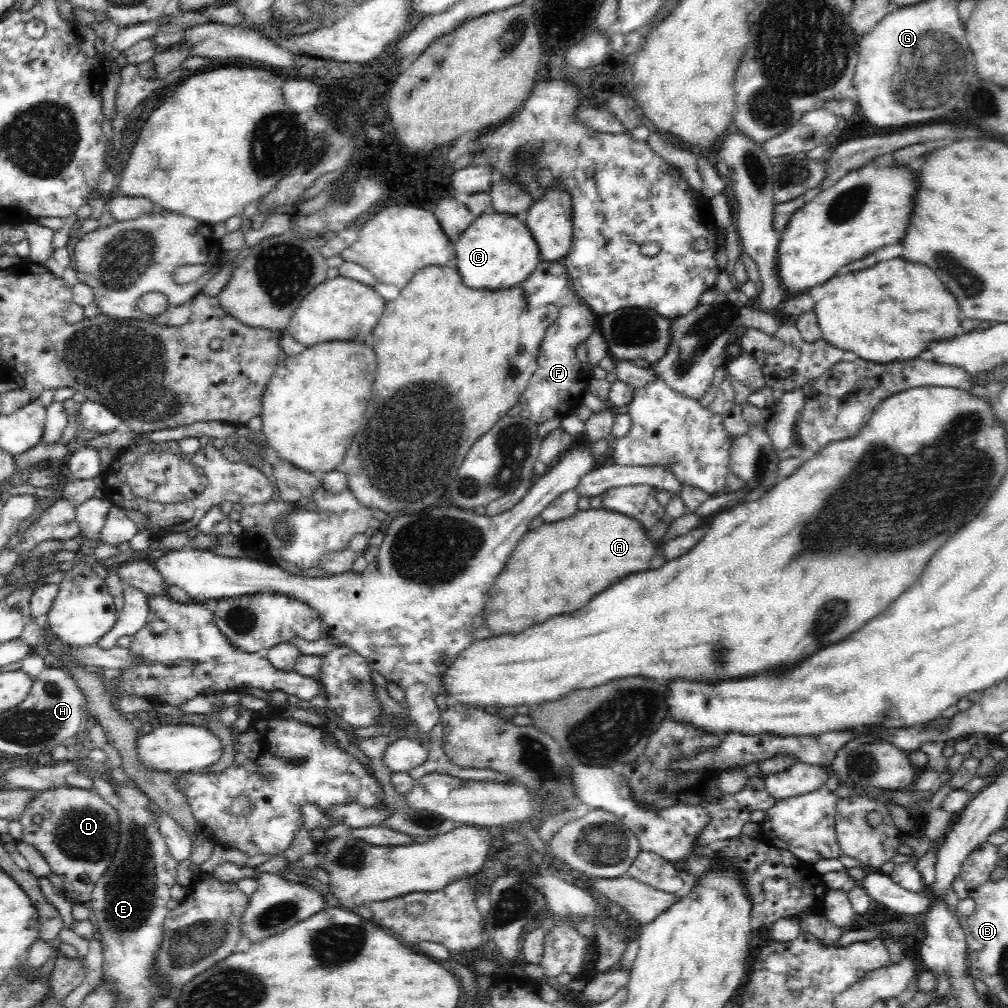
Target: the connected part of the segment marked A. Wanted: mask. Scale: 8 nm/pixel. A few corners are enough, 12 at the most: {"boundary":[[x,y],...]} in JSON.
{"boundary":[[579,510],[520,539],[481,615],[492,636],[647,572],[639,522]]}

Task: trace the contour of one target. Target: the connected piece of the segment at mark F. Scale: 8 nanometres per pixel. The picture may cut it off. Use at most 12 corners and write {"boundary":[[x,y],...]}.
{"boundary":[[562,262],[521,282],[528,310],[558,308],[517,402],[539,425],[583,402],[592,378],[576,357],[598,317]]}

